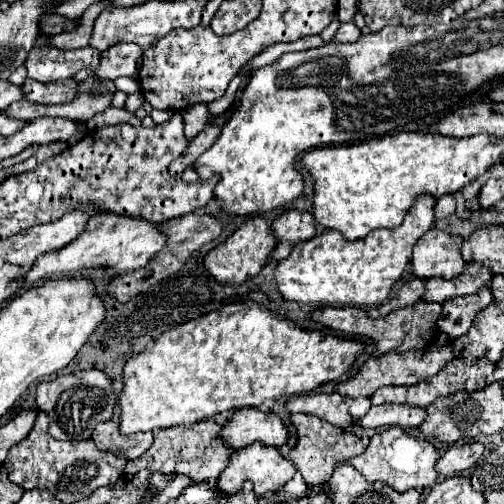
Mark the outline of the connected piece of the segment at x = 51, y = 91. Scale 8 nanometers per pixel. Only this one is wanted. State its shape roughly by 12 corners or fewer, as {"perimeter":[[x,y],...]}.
{"perimeter":[[23,82],[25,98],[39,104],[71,102],[77,82]]}

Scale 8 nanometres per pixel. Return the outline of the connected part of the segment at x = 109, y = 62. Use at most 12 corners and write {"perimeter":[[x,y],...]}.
{"perimeter":[[137,44],[103,52],[99,78],[137,76],[143,52]]}

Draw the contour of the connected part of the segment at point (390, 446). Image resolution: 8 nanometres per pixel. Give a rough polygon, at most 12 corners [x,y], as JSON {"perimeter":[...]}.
{"perimeter":[[401,428],[349,462],[397,492],[437,482],[437,448]]}

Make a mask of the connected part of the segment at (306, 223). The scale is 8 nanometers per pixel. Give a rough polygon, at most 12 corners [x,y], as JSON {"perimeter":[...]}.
{"perimeter":[[301,210],[283,212],[273,224],[277,240],[297,244],[317,236],[315,218]]}

